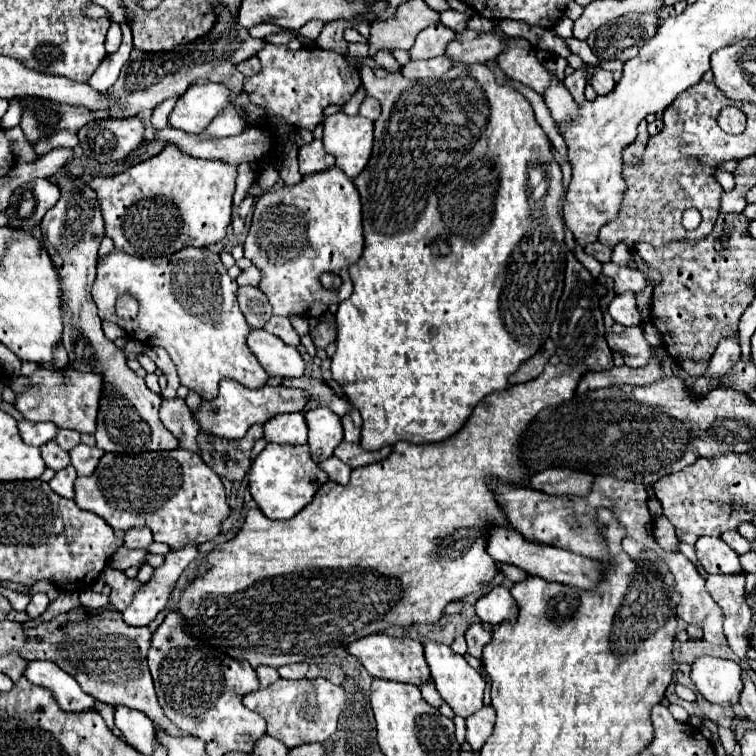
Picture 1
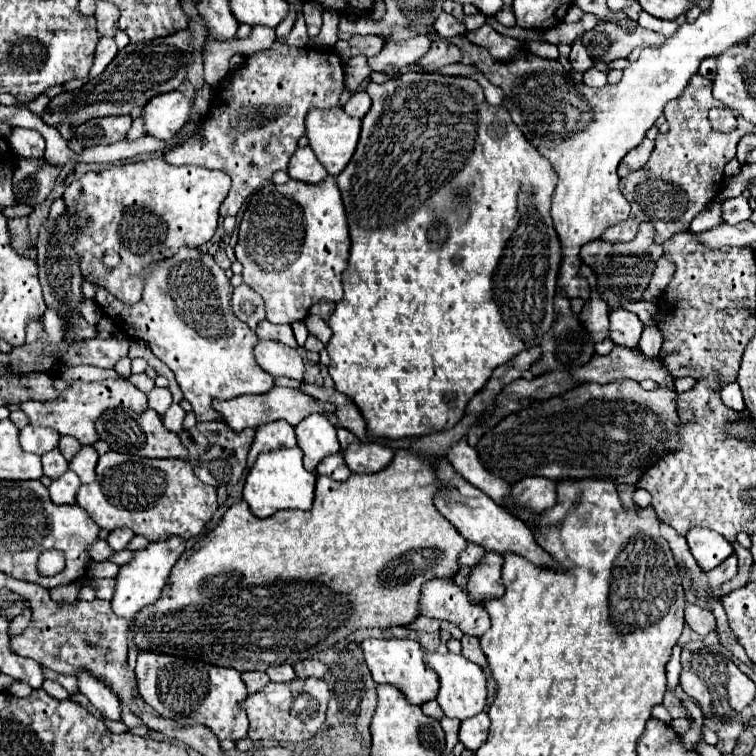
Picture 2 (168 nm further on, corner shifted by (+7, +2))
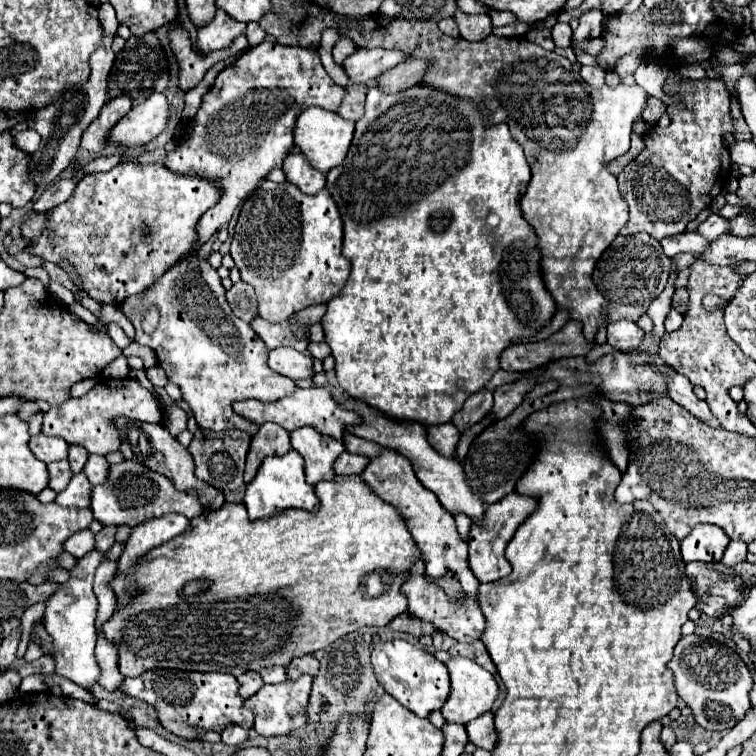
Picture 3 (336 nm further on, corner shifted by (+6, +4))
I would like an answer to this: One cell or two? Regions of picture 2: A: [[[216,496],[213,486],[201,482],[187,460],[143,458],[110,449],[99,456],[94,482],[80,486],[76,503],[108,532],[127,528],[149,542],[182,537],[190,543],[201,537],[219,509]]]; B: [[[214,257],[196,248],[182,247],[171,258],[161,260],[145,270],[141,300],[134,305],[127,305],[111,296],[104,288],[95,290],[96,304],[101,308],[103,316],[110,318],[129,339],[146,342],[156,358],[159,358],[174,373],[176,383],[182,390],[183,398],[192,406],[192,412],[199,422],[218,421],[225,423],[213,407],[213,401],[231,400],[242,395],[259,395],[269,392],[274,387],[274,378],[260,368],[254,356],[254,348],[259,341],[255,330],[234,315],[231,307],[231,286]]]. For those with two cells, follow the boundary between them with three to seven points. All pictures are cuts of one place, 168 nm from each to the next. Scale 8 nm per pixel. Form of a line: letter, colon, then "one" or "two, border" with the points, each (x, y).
A: one
B: one

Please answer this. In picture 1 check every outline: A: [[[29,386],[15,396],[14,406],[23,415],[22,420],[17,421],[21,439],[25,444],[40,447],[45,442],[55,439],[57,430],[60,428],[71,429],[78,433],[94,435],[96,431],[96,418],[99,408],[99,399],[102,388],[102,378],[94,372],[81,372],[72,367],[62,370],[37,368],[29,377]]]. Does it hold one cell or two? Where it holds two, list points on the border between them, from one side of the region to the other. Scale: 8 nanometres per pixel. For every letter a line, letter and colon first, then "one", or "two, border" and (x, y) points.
A: two, border (23, 417), (32, 421), (51, 422), (57, 429)

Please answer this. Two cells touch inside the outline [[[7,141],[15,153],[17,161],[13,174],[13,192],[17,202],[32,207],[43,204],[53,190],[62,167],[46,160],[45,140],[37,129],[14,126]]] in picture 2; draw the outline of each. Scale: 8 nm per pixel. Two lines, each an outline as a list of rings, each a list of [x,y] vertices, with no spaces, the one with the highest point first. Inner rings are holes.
[[[14,126],[7,141],[16,158],[45,157],[45,140],[37,129]]]
[[[16,158],[13,192],[19,204],[36,207],[43,204],[56,184],[61,166],[43,158]]]

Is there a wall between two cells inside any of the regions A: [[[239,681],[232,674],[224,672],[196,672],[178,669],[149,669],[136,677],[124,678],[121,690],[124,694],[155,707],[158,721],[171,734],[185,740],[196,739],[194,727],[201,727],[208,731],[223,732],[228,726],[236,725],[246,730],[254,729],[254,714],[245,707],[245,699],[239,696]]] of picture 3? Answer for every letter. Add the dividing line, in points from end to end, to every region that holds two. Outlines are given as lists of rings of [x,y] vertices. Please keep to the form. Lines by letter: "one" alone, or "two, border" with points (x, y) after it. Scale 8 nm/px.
A: one

